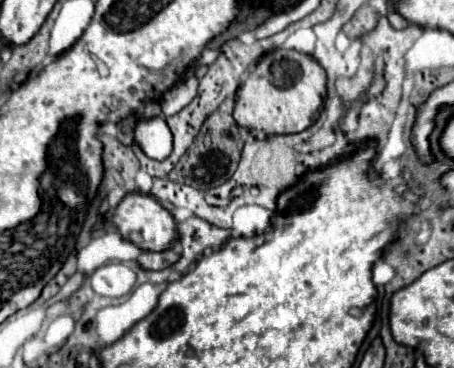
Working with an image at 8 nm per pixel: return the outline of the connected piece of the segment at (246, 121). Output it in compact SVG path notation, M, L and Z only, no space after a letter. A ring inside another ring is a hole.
M276 49L250 67L246 79L236 91L234 119L248 129L260 129L266 135L300 133L320 115L326 97L326 73L318 61L298 51Z

